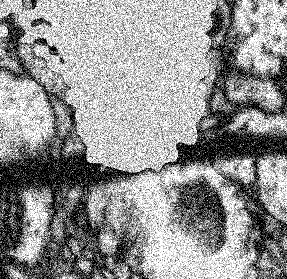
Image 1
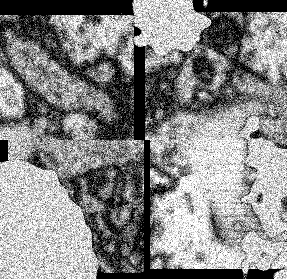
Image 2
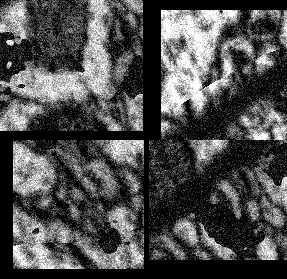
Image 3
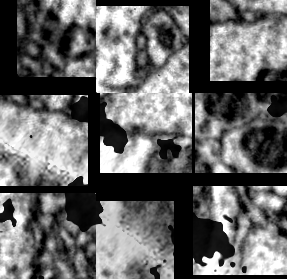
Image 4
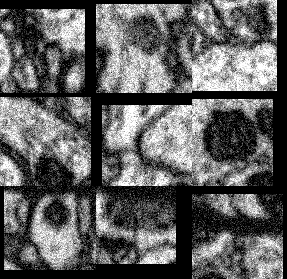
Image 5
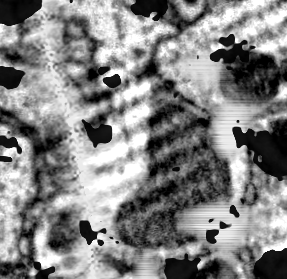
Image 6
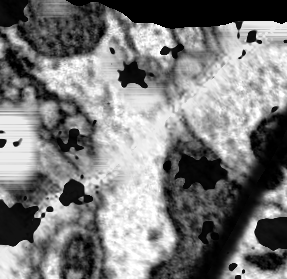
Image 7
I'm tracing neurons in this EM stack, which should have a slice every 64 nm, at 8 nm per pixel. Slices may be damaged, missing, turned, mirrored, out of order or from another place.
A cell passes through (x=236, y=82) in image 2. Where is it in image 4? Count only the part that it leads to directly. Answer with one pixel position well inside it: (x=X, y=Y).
(x=214, y=7)

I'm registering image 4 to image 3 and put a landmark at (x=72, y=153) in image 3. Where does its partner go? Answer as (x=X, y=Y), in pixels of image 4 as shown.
(x=30, y=20)

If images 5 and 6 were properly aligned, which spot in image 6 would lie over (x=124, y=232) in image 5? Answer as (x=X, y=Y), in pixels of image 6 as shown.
(x=141, y=247)

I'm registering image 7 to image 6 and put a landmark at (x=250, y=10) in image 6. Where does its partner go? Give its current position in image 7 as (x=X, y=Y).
(x=269, y=68)

